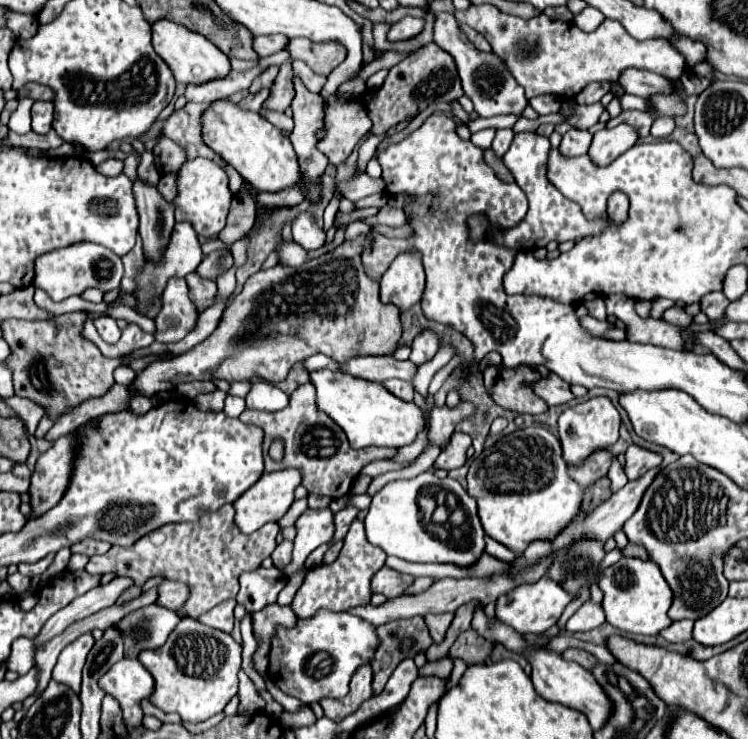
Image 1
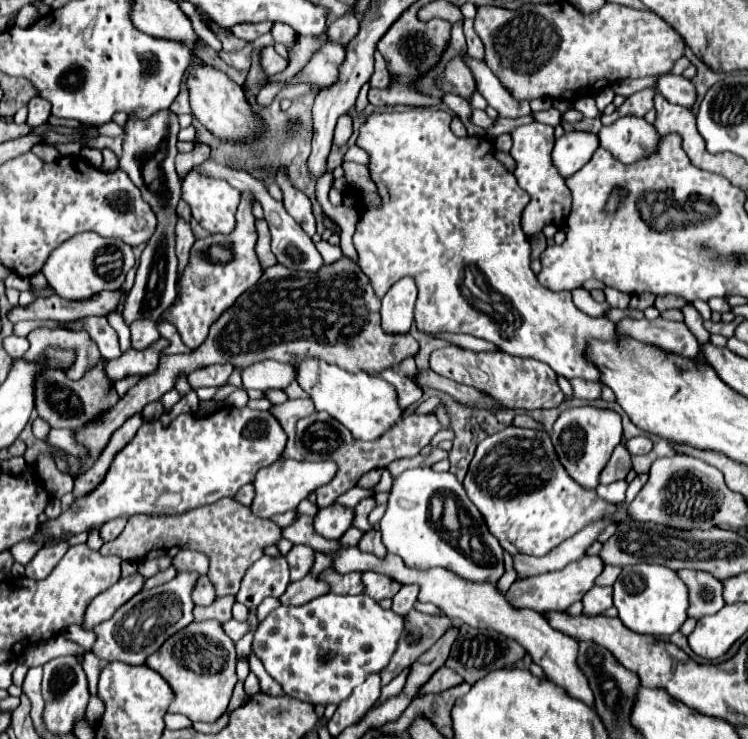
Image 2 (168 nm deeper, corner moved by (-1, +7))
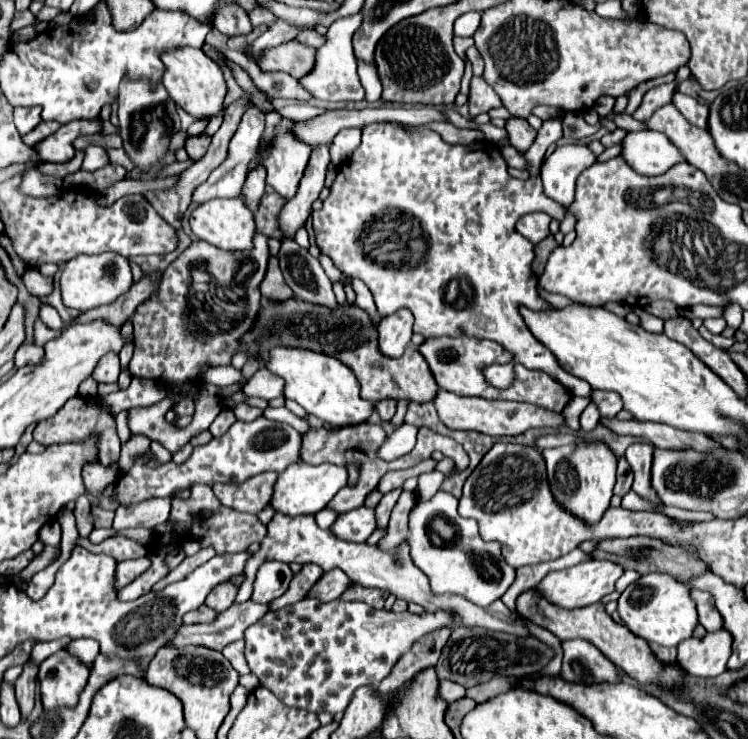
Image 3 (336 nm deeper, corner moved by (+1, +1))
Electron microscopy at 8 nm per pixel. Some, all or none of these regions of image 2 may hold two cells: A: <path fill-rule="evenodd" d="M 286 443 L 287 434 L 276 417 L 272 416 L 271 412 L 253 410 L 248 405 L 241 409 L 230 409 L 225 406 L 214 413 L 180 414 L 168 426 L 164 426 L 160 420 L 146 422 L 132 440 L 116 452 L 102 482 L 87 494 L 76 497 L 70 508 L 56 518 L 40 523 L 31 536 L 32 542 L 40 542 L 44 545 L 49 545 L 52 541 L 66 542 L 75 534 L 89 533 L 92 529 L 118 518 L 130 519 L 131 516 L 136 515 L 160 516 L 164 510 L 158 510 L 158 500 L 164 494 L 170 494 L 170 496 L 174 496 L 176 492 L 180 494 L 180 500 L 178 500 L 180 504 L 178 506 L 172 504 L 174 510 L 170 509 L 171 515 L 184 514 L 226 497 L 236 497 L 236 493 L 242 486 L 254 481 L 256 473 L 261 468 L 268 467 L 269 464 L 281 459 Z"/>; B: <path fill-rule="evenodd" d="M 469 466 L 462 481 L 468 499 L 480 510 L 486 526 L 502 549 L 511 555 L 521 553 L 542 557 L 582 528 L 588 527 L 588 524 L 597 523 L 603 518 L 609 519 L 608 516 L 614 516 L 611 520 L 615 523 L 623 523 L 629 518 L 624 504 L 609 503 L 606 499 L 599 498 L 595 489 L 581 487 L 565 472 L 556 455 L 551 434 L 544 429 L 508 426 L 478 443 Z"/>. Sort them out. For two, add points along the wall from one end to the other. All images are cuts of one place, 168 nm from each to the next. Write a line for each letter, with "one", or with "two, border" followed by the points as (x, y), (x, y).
A: one
B: one

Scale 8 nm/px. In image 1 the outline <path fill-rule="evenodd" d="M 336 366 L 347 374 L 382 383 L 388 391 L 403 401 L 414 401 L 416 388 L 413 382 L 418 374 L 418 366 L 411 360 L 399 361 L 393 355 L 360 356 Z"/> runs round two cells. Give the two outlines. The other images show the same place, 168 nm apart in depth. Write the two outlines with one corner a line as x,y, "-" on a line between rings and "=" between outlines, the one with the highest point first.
393,355
360,356
360,358
350,359
350,362
336,366
342,372
374,383
399,379
413,384
418,374
418,366
411,360
399,361
=
388,379
382,383
388,391
396,395
399,399
403,401
413,402
413,395
415,395
415,385
410,384
409,382
403,382
399,379

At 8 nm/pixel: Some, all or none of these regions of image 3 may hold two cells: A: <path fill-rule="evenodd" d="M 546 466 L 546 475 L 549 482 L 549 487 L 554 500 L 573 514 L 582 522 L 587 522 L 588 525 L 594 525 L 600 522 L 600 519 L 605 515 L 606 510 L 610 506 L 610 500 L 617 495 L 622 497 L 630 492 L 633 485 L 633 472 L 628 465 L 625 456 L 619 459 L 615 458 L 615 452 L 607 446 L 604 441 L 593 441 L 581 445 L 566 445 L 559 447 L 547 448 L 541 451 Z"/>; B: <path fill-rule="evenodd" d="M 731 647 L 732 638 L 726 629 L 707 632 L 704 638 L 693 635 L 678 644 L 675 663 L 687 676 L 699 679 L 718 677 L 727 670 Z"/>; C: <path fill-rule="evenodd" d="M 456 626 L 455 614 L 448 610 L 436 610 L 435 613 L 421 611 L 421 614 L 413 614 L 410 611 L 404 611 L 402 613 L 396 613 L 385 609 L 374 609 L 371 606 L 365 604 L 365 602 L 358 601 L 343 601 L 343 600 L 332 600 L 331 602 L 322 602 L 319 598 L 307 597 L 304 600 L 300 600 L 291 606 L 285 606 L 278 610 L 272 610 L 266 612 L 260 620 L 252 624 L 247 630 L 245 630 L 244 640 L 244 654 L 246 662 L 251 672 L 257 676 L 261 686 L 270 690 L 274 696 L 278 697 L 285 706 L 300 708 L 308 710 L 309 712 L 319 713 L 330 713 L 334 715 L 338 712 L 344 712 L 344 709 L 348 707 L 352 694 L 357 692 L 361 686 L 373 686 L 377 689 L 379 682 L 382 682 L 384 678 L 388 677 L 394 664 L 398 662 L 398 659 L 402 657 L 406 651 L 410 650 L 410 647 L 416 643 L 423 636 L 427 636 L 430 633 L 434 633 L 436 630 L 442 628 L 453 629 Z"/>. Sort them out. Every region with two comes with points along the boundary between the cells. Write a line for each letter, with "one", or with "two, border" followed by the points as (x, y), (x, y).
A: two, border (617, 459), (616, 480), (613, 487), (615, 494)
B: one
C: one

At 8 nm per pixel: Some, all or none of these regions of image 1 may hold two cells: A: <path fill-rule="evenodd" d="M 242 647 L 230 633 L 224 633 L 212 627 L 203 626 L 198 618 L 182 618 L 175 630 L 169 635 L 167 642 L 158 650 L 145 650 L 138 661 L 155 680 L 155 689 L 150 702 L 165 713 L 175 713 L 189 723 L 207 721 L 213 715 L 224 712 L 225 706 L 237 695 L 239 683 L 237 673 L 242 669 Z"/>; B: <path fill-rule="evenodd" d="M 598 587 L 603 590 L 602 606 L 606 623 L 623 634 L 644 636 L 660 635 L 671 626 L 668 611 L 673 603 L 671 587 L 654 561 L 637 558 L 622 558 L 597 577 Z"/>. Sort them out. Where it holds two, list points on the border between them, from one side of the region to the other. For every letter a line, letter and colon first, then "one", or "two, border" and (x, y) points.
A: one
B: one

